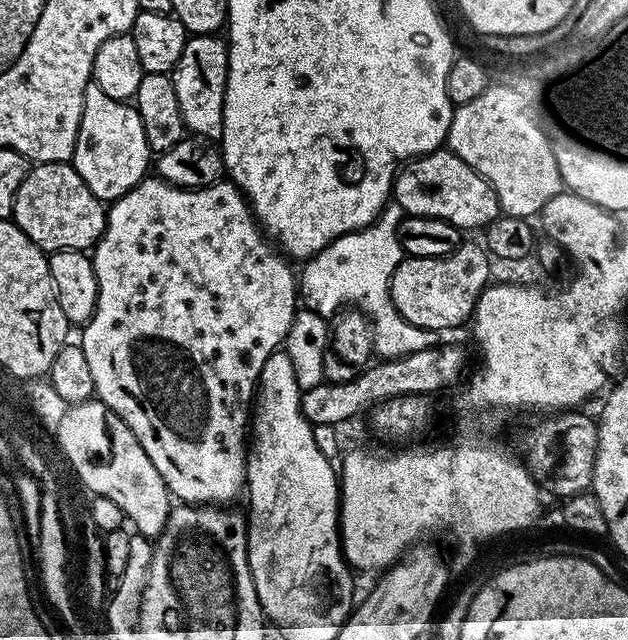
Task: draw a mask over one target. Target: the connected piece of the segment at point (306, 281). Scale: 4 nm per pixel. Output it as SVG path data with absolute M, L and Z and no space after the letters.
M394 200L389 201L380 217L365 230L355 230L336 238L325 250L303 263L304 271L298 274L298 294L303 305L331 319L332 315L345 309L364 311L372 320L375 353L381 359L401 358L433 345L433 331L423 330L406 321L396 313L390 296L390 280L394 268L406 257L396 233L400 222L406 217L404 210Z

